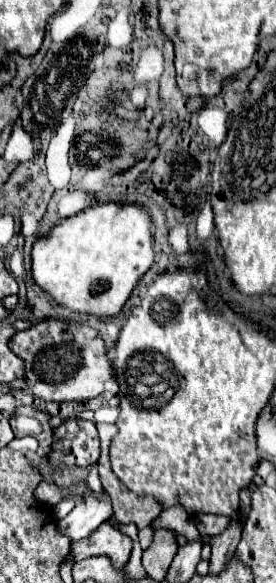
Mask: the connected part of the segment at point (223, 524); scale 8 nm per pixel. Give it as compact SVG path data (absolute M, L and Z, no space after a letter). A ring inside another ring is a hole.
M199 514L194 520L203 520L203 536L216 536L220 534L229 524L229 517L213 514Z

